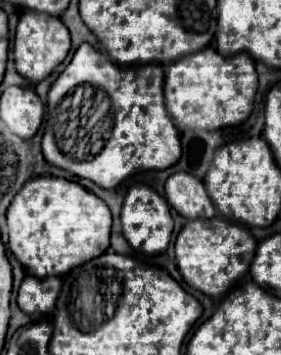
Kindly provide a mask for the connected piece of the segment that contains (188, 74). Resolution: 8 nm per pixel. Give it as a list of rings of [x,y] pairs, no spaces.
[[[205,48],[175,60],[165,76],[165,108],[179,130],[183,128],[217,130],[241,124],[249,118],[253,110],[255,92],[257,92],[255,62],[245,52],[225,58],[213,48]]]

